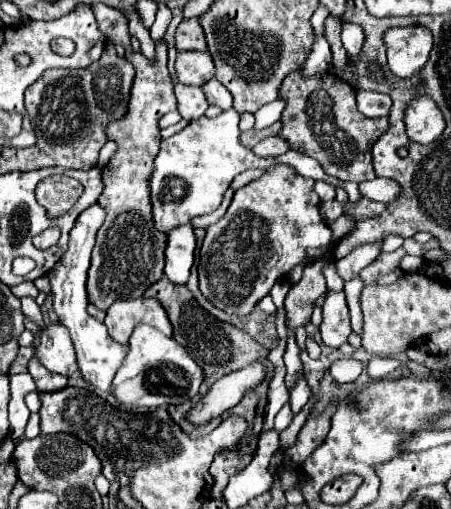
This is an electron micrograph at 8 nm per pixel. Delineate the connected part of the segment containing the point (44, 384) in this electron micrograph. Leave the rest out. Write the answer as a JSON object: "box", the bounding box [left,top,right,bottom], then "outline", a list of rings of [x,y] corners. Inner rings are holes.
{"box":[28,353,66,391],"outline":[[[36,353],[32,355],[30,363],[28,363],[28,373],[32,375],[32,379],[36,381],[38,391],[58,391],[62,387],[66,387],[66,377],[64,375],[54,375],[50,373],[36,357]]]}

